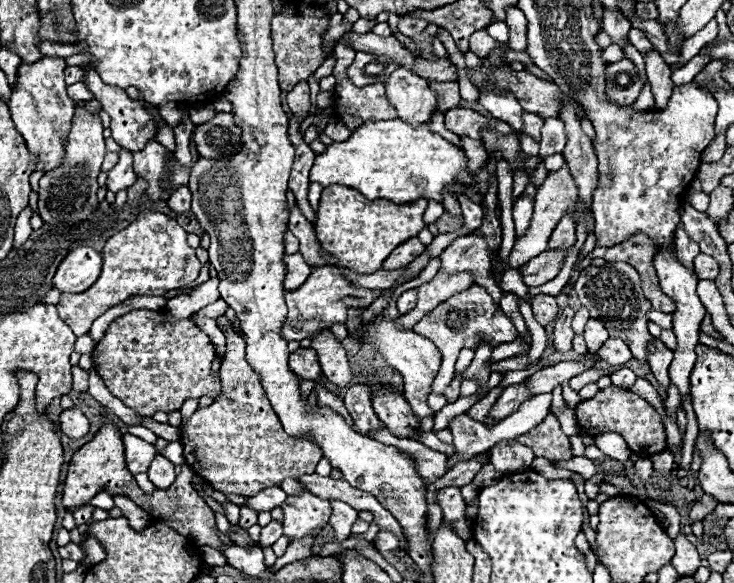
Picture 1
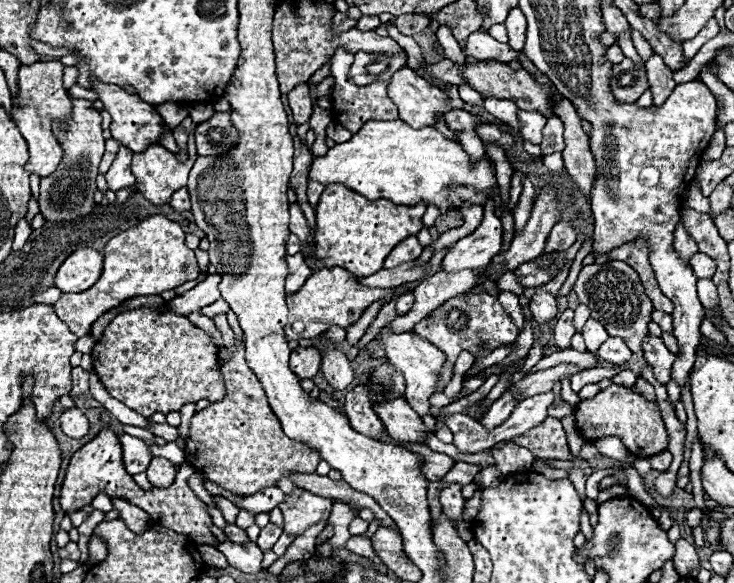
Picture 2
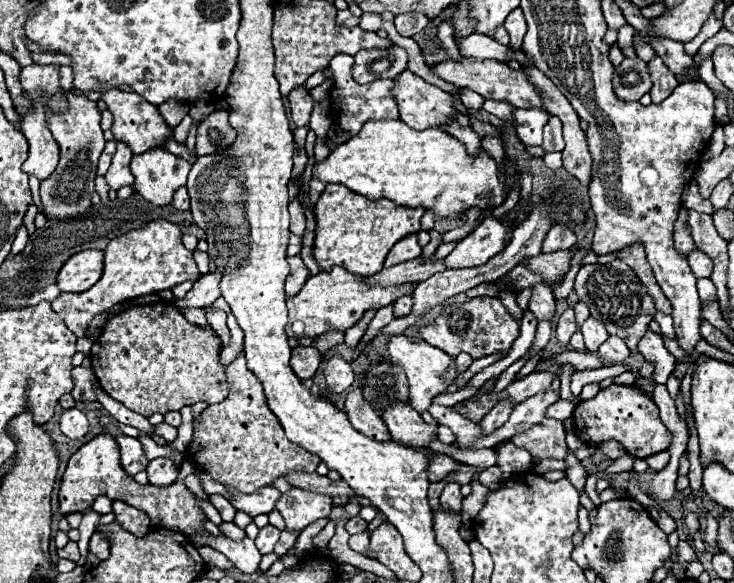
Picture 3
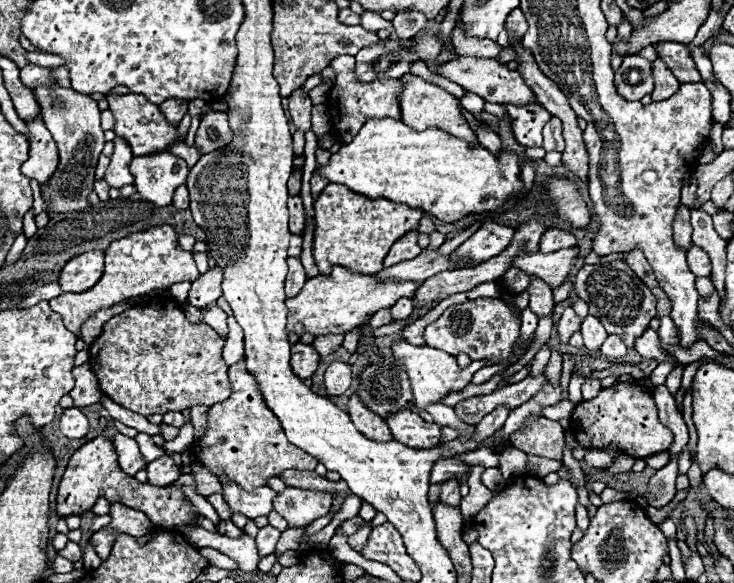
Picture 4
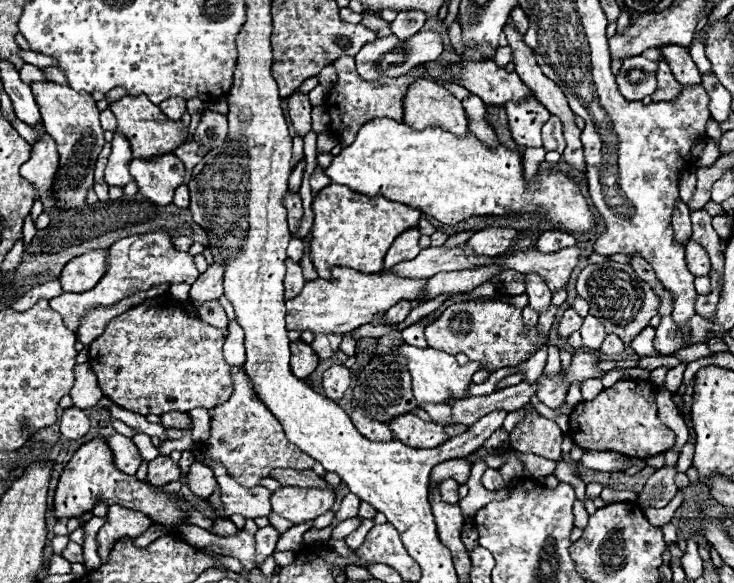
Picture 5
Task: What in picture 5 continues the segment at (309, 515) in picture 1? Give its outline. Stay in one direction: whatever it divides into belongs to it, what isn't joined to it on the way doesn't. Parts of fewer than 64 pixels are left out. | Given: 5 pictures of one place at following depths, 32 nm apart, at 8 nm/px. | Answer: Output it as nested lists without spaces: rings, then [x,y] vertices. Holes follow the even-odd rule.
[[[284,486],[272,496],[272,510],[290,520],[294,526],[316,520],[318,516],[326,514],[332,508],[332,504],[334,504],[332,490]]]

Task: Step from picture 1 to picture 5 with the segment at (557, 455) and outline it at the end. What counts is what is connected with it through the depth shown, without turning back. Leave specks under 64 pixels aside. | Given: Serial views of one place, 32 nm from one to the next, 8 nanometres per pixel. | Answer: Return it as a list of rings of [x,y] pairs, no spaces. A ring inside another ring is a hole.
[[[530,412],[518,430],[510,434],[510,446],[524,454],[538,454],[548,460],[562,458],[562,430],[554,420]]]

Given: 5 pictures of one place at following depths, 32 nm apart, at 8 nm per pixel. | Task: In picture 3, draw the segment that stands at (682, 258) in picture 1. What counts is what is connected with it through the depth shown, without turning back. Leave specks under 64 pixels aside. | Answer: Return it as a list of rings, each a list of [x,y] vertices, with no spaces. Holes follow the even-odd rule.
[[[680,208],[678,220],[674,224],[674,248],[684,256],[688,256],[690,250],[696,250],[696,244],[690,236],[690,228],[686,226],[686,208]]]

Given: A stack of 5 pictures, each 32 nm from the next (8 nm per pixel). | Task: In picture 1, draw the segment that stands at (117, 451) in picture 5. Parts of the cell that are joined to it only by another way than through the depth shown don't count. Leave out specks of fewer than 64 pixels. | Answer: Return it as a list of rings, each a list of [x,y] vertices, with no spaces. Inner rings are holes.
[[[124,434],[124,450],[126,450],[126,464],[132,474],[146,472],[150,468],[150,462],[156,458],[156,448],[154,444],[144,442],[138,436]]]

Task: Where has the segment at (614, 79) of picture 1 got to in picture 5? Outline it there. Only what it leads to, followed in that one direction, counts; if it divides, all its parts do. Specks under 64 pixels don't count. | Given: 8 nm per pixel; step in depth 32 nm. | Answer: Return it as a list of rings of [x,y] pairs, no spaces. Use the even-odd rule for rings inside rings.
[[[634,56],[622,62],[616,74],[616,84],[626,100],[642,100],[656,90],[656,62],[644,56]]]

